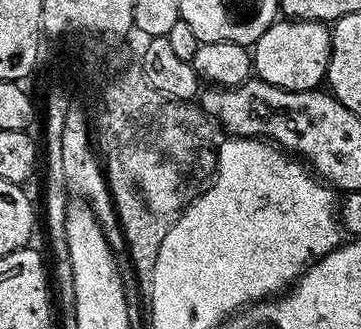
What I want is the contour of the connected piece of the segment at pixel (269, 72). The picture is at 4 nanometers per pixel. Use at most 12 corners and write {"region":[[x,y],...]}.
{"region":[[274,20],[251,47],[252,73],[284,90],[326,81],[323,22]]}

